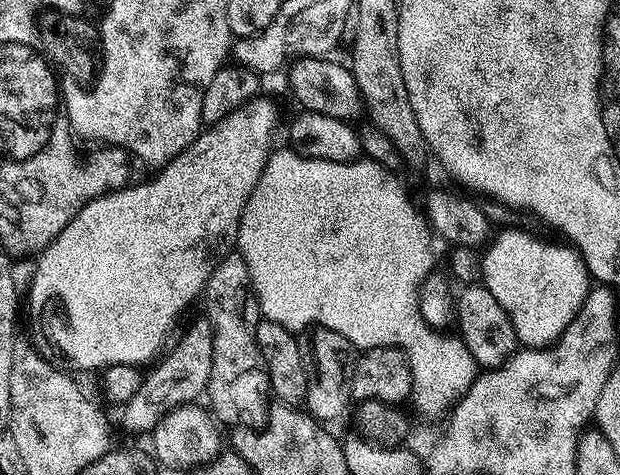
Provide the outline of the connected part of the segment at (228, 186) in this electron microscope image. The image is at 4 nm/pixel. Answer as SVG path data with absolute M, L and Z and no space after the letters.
M265 95L253 97L249 104L242 105L232 115L228 115L219 125L211 125L205 131L199 132L194 138L194 144L178 153L161 166L151 181L142 181L139 185L131 184L129 187L106 192L101 197L92 198L75 217L63 225L57 237L41 250L34 267L34 282L28 292L30 299L30 313L34 321L46 332L46 337L75 365L78 369L95 369L101 371L112 365L129 365L138 367L141 361L146 361L162 345L166 332L174 325L174 320L193 303L203 296L208 279L218 265L220 258L231 252L232 246L238 240L238 228L246 210L248 199L253 195L256 183L266 166L266 159L272 152L270 136L274 133L274 124L278 121L278 113L274 105Z

